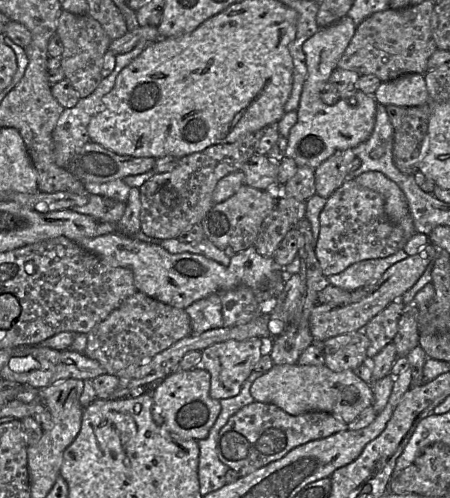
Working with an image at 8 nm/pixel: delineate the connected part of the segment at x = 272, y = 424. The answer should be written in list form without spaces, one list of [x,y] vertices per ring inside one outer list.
[[[253,401],[232,415],[220,429],[216,452],[219,460],[244,477],[257,469],[281,459],[293,448],[312,440],[346,431],[347,424],[322,411],[290,415],[278,406]]]

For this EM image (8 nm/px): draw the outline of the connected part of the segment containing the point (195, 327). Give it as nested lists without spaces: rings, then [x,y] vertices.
[[[214,293],[198,300],[184,309],[191,319],[191,335],[224,326],[220,293]]]

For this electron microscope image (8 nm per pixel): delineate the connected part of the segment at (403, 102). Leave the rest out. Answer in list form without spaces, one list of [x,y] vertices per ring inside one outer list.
[[[410,73],[394,80],[381,82],[374,93],[377,103],[401,107],[421,106],[429,99],[424,75]]]

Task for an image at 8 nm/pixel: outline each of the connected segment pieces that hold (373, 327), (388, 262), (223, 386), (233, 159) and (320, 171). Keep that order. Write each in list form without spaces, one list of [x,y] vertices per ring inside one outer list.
[[[394,300],[358,330],[369,339],[366,359],[373,358],[393,341],[397,333],[398,320],[403,311],[405,311],[405,304],[400,300]]]
[[[404,250],[384,257],[356,262],[342,272],[327,277],[329,284],[353,291],[378,280],[394,263],[408,257]]]
[[[250,338],[248,340],[227,340],[215,343],[201,352],[201,359],[195,368],[204,369],[211,375],[209,394],[213,399],[225,399],[239,394],[244,381],[253,371],[263,354],[270,354],[273,338]]]
[[[266,128],[246,135],[234,143],[213,145],[201,152],[185,156],[171,171],[154,174],[139,187],[140,192],[140,223],[142,232],[154,239],[178,238],[179,234],[193,225],[200,224],[207,212],[212,207],[212,194],[217,183],[224,176],[241,171],[243,165],[255,155],[257,145],[263,137]]]
[[[353,148],[336,151],[315,169],[316,194],[328,197],[349,178],[349,165],[355,158]]]

